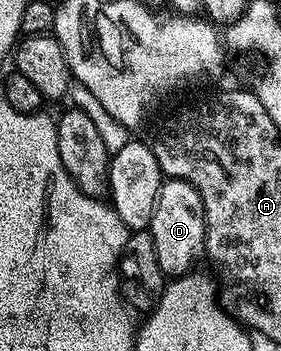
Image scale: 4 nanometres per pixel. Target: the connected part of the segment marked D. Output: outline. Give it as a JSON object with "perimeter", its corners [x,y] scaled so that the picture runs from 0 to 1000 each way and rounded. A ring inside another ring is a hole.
{"perimeter":[[[580,510],[527,655],[555,701],[569,769],[605,792],[658,786],[701,755],[690,749],[701,746],[705,726],[722,726],[733,701],[726,575],[712,575],[705,544],[665,513]]]}

